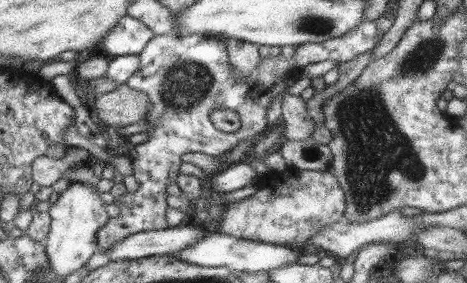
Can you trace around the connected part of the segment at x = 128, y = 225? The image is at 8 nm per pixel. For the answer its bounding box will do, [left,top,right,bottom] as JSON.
[94,21,381,253]

